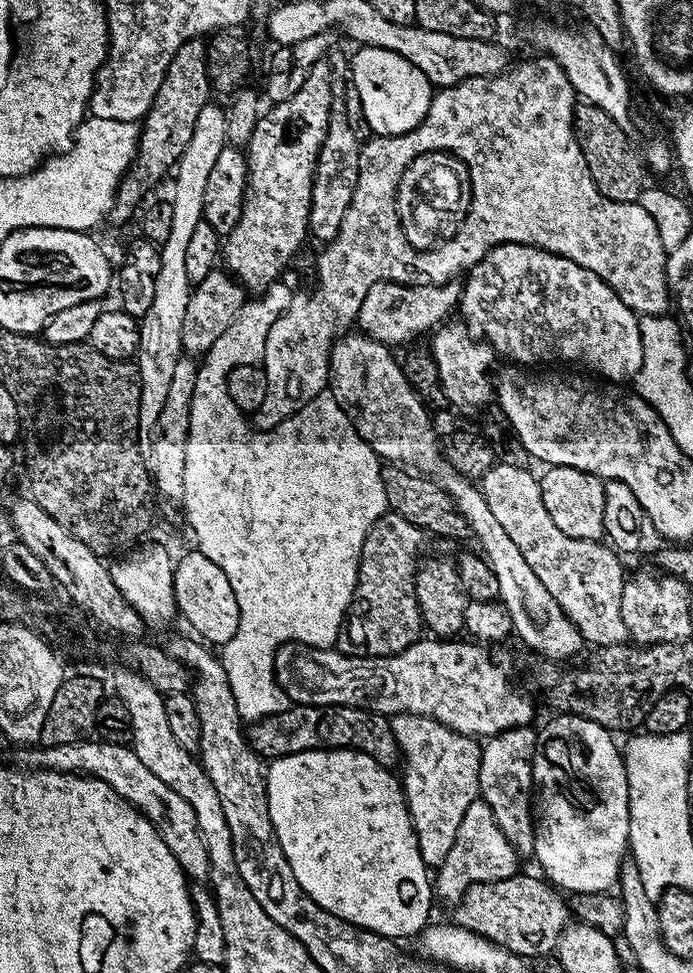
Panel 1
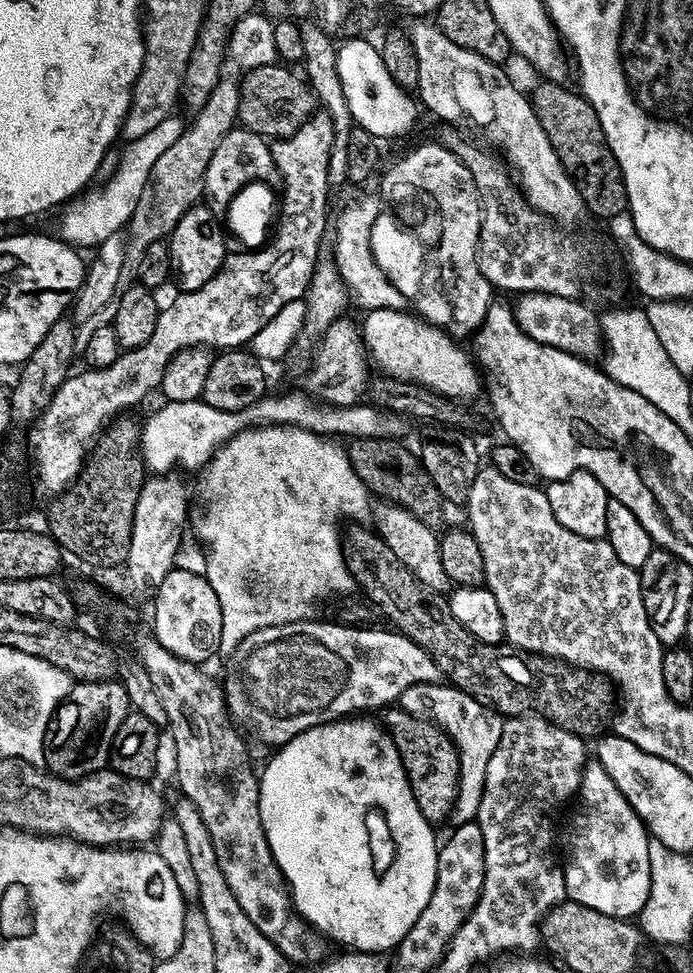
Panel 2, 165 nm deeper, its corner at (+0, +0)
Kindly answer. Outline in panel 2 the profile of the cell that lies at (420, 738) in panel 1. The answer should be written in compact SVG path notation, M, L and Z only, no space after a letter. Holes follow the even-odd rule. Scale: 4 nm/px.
M448 682L406 686L406 690L402 690L400 695L398 707L410 714L422 717L423 720L431 720L456 745L456 753L460 760L460 784L456 787L456 800L452 804L450 820L453 825L475 821L478 802L482 802L486 766L502 734L504 720L500 713L492 708L485 708L473 696Z

